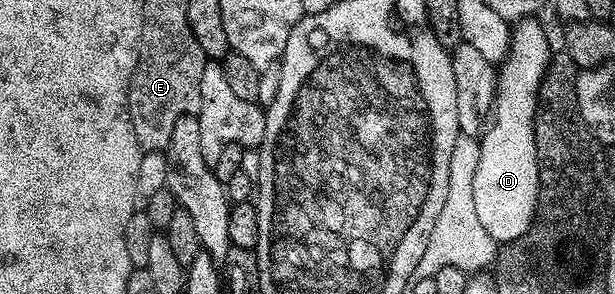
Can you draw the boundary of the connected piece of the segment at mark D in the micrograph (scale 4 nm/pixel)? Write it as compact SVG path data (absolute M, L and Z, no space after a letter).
M527 19L511 30L511 49L497 69L493 124L479 141L481 159L477 162L477 175L473 179L473 207L481 227L485 227L497 243L525 235L535 218L535 210L539 208L535 98L538 98L539 84L547 70L547 62L553 56L553 48L546 35L539 33L537 22Z

